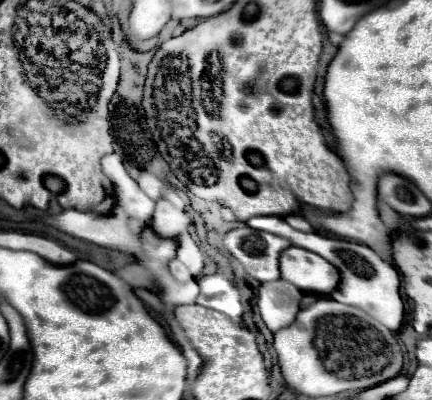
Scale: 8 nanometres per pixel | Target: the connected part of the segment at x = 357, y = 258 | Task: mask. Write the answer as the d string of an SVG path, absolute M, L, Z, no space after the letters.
M253 217L247 221L247 225L257 231L267 231L267 233L275 233L279 237L285 237L285 239L289 239L291 245L309 249L309 251L321 255L323 259L327 259L341 273L339 287L335 293L331 293L331 299L345 303L345 305L359 307L365 313L369 313L373 319L383 323L387 329L399 331L399 327L403 323L403 301L399 295L399 285L401 285L399 273L391 263L381 259L375 251L369 251L369 247L361 247L353 241L339 241L339 239L331 239L331 237L325 237L319 233L297 231L297 229L289 227L287 221L281 217Z

